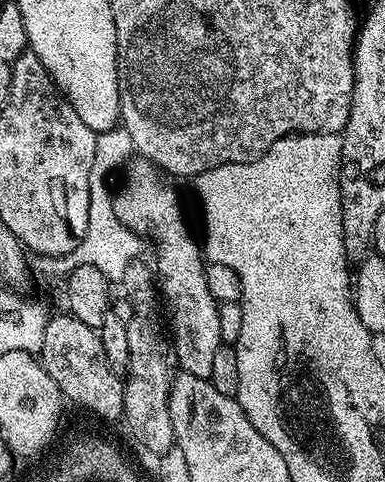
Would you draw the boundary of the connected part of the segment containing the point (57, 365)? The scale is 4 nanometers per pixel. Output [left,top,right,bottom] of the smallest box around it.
[39,312,124,422]

